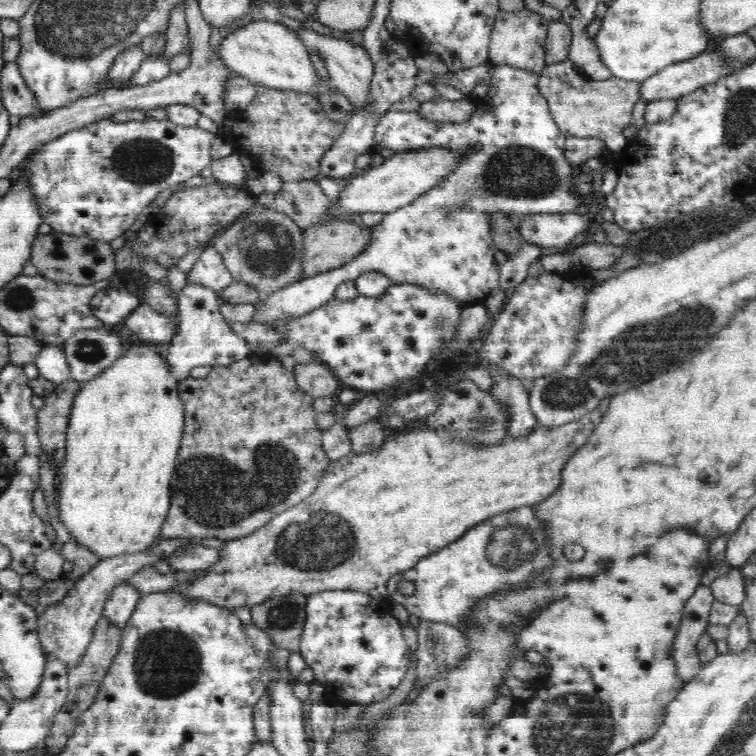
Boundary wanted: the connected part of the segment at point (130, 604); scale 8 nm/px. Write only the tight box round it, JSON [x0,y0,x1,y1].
[103,581,139,630]

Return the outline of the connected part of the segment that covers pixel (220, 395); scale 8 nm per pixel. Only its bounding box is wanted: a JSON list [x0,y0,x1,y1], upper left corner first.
[162,353,331,539]

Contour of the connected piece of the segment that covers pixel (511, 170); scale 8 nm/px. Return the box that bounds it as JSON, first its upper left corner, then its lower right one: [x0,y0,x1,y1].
[254,63,582,329]

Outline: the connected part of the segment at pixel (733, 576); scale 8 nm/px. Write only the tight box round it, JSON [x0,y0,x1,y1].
[710,567,747,605]

